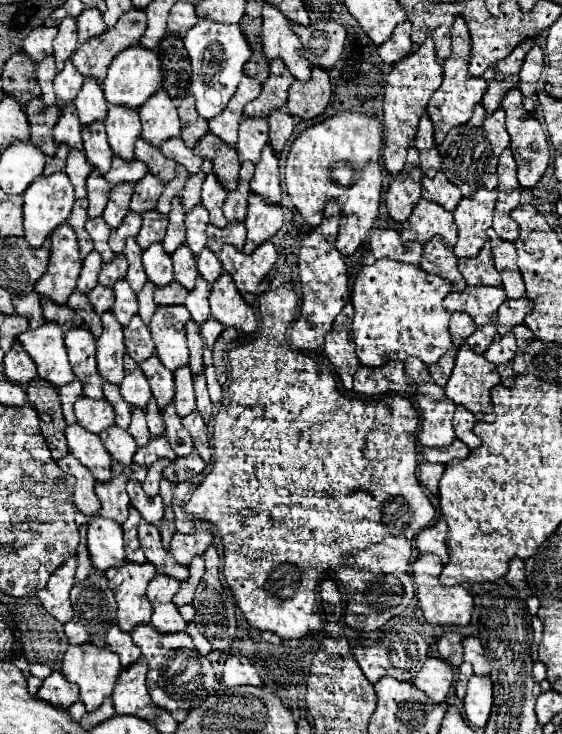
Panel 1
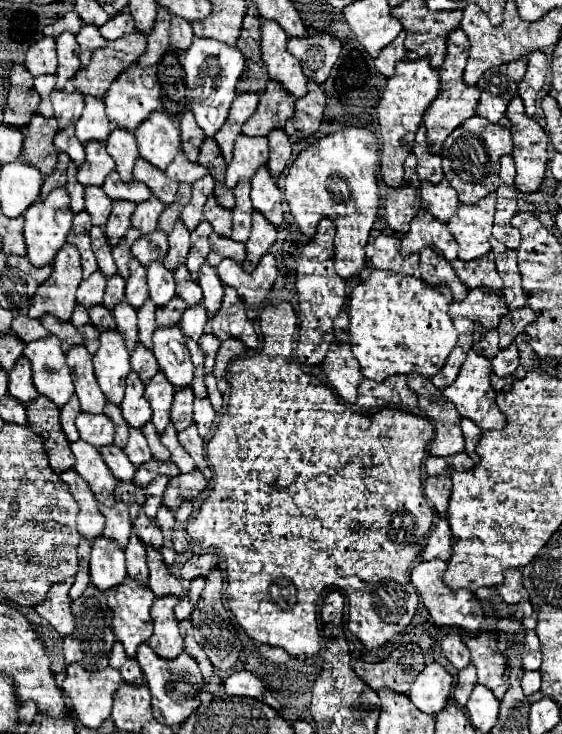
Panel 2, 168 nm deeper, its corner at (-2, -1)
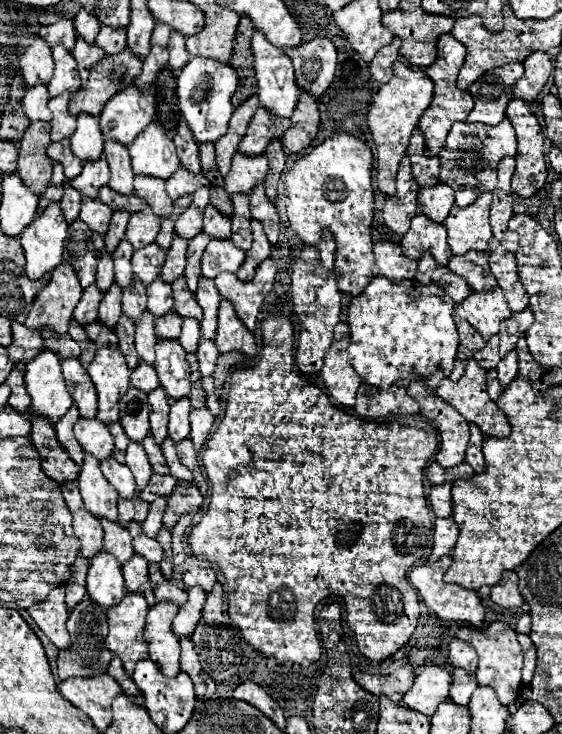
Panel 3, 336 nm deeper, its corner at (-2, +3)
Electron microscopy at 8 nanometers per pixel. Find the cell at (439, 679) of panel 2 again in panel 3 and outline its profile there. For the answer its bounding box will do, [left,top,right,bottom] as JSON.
[402,665,452,717]

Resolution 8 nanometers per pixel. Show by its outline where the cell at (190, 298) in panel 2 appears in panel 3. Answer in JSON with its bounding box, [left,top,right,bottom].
[172,275,202,321]

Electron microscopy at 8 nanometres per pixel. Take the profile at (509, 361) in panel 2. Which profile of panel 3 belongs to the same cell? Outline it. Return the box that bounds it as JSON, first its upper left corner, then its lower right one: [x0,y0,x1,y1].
[496,351,518,387]

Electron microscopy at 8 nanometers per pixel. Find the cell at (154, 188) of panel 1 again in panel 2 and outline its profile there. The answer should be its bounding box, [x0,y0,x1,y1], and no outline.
[132,197,164,235]

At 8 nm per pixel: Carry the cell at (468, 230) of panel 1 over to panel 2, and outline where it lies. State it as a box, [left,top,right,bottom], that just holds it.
[448,193,496,261]

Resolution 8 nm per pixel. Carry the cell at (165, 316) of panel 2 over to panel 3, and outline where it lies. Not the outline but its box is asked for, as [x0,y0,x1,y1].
[156,313,182,339]

